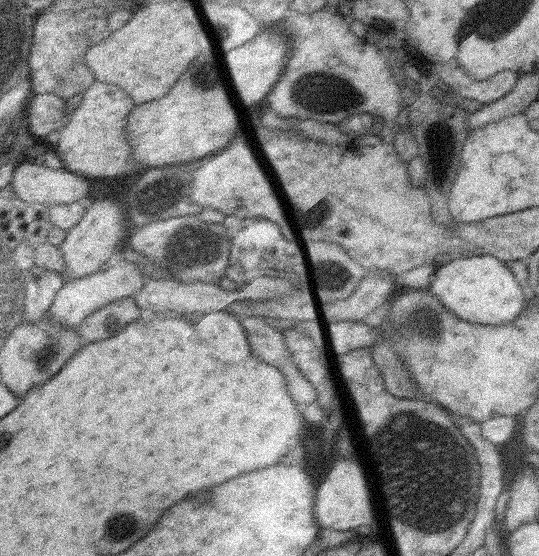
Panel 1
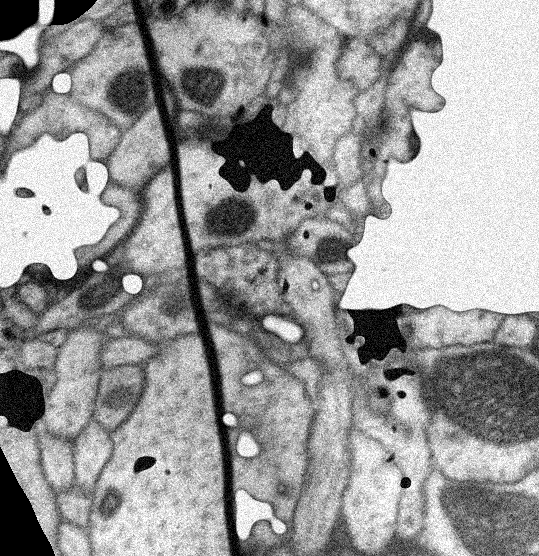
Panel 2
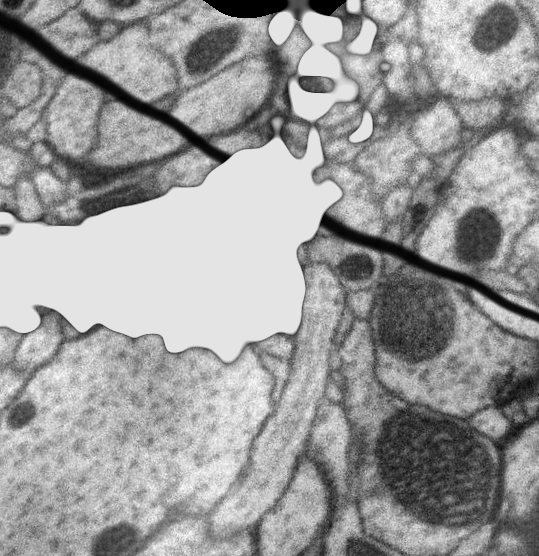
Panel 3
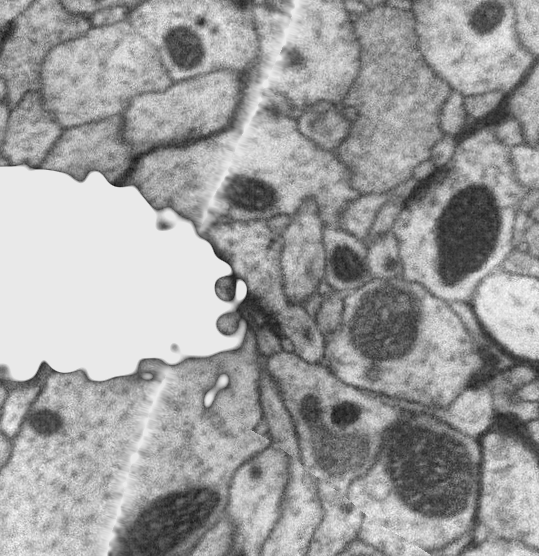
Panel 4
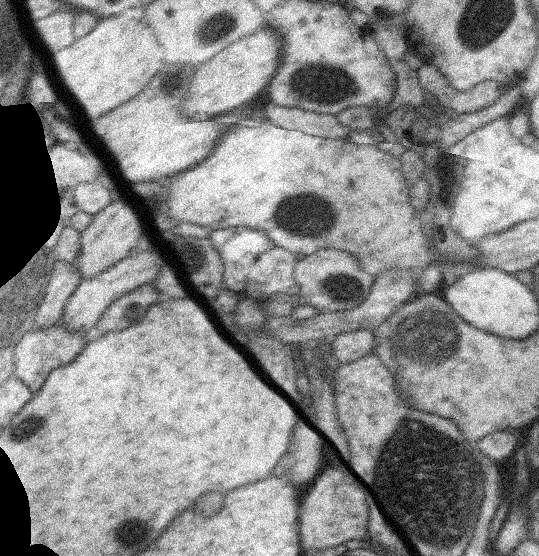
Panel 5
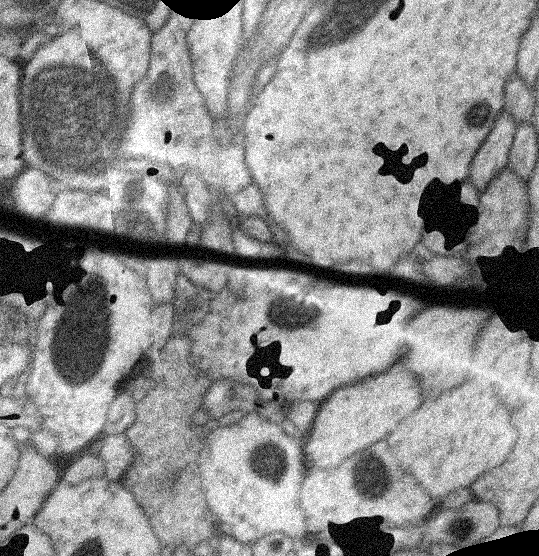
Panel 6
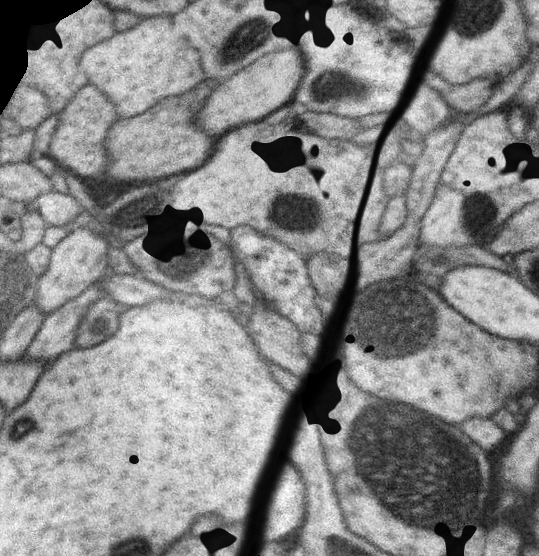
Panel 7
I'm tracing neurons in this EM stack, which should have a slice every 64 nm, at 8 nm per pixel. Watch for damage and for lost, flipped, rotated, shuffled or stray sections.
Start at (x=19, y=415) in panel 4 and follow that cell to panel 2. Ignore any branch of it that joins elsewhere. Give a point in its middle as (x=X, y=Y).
(x=94, y=449)

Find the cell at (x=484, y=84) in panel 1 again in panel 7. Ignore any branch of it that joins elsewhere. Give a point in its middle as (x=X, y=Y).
(x=463, y=99)

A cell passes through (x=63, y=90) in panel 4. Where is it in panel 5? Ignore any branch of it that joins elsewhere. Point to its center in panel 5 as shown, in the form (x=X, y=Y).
(x=120, y=56)

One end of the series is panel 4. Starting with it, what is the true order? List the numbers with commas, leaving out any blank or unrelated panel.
4, 6, 2, 3, 7, 5, 1

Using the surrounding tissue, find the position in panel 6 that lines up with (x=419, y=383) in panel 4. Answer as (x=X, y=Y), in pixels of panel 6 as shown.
(x=91, y=218)

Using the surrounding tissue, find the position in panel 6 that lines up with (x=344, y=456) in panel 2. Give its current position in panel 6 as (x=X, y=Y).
(x=227, y=80)

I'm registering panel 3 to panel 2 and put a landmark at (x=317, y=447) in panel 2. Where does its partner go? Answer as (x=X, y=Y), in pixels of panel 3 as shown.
(x=260, y=451)

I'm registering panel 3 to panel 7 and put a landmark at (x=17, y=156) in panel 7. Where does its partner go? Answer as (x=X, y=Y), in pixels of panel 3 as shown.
(x=18, y=139)

